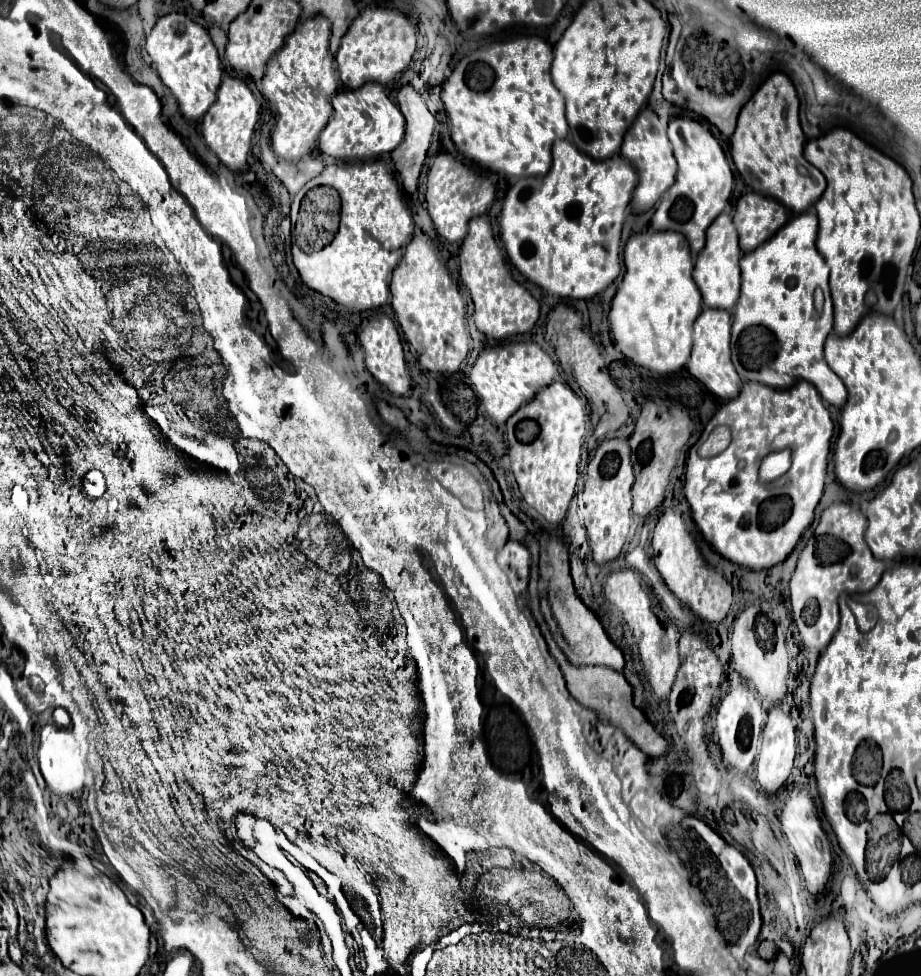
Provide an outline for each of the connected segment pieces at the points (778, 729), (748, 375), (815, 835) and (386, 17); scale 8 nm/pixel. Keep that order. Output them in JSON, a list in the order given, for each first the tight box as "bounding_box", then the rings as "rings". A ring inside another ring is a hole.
[{"bounding_box":[756,706,796,794],"rings":[[[772,706],[764,728],[764,742],[756,760],[756,782],[768,794],[786,784],[796,756],[796,724],[780,708]]]},{"bounding_box":[732,210,846,408],"rings":[[[808,210],[788,220],[788,224],[780,228],[776,236],[772,236],[760,248],[748,252],[740,260],[742,292],[734,308],[734,320],[732,320],[732,362],[740,378],[754,380],[772,388],[786,388],[794,382],[794,378],[802,378],[816,386],[822,400],[840,408],[846,402],[846,388],[824,360],[824,340],[832,330],[830,300],[826,296],[826,306],[822,314],[816,312],[812,302],[814,290],[820,284],[828,284],[828,266],[816,248],[816,236],[818,236],[818,216],[814,214],[814,210]]]},{"bounding_box":[780,790,832,894],"rings":[[[792,790],[780,812],[780,822],[782,822],[782,832],[786,834],[792,850],[798,858],[800,872],[808,884],[808,890],[812,894],[820,894],[830,880],[832,848],[826,838],[826,832],[822,830],[822,824],[820,824],[820,818],[816,814],[816,806],[814,806],[814,800],[810,798],[810,794],[804,790]]]},{"bounding_box":[336,8,416,90],"rings":[[[364,8],[358,18],[350,24],[346,36],[336,54],[338,74],[346,88],[356,90],[364,82],[380,82],[388,84],[398,74],[402,74],[412,56],[414,56],[414,42],[416,42],[416,26],[398,10],[390,8]]]}]

